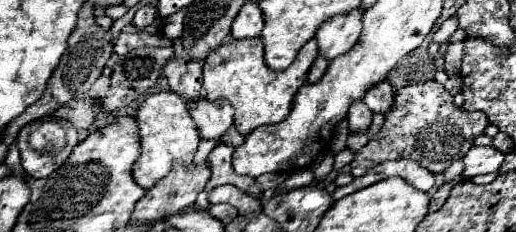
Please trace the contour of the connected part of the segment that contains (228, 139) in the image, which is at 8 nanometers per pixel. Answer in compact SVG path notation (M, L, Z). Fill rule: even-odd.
M230 127L229 131L222 137L222 142L225 144L237 148L244 142L244 137L237 131L235 127Z

